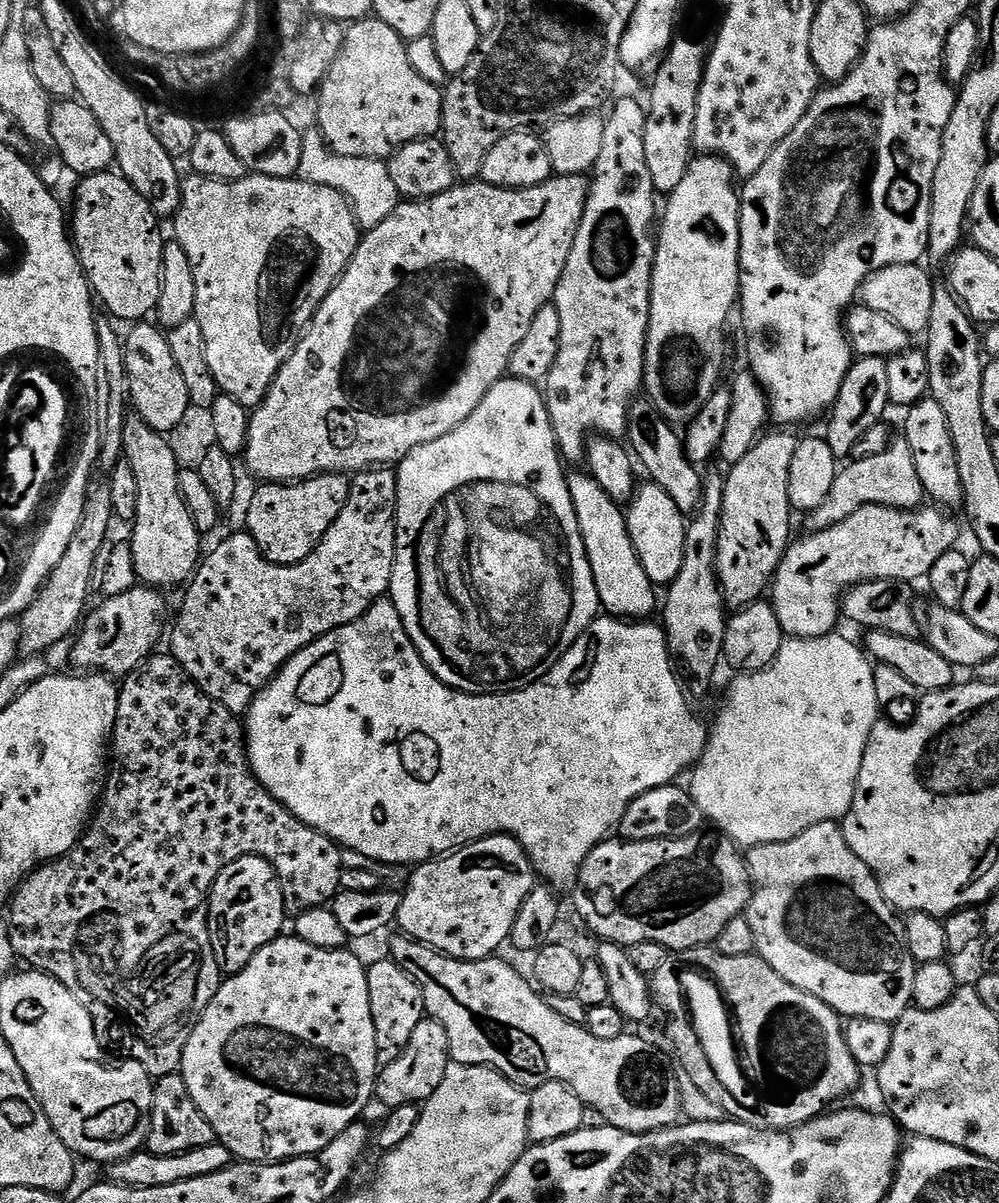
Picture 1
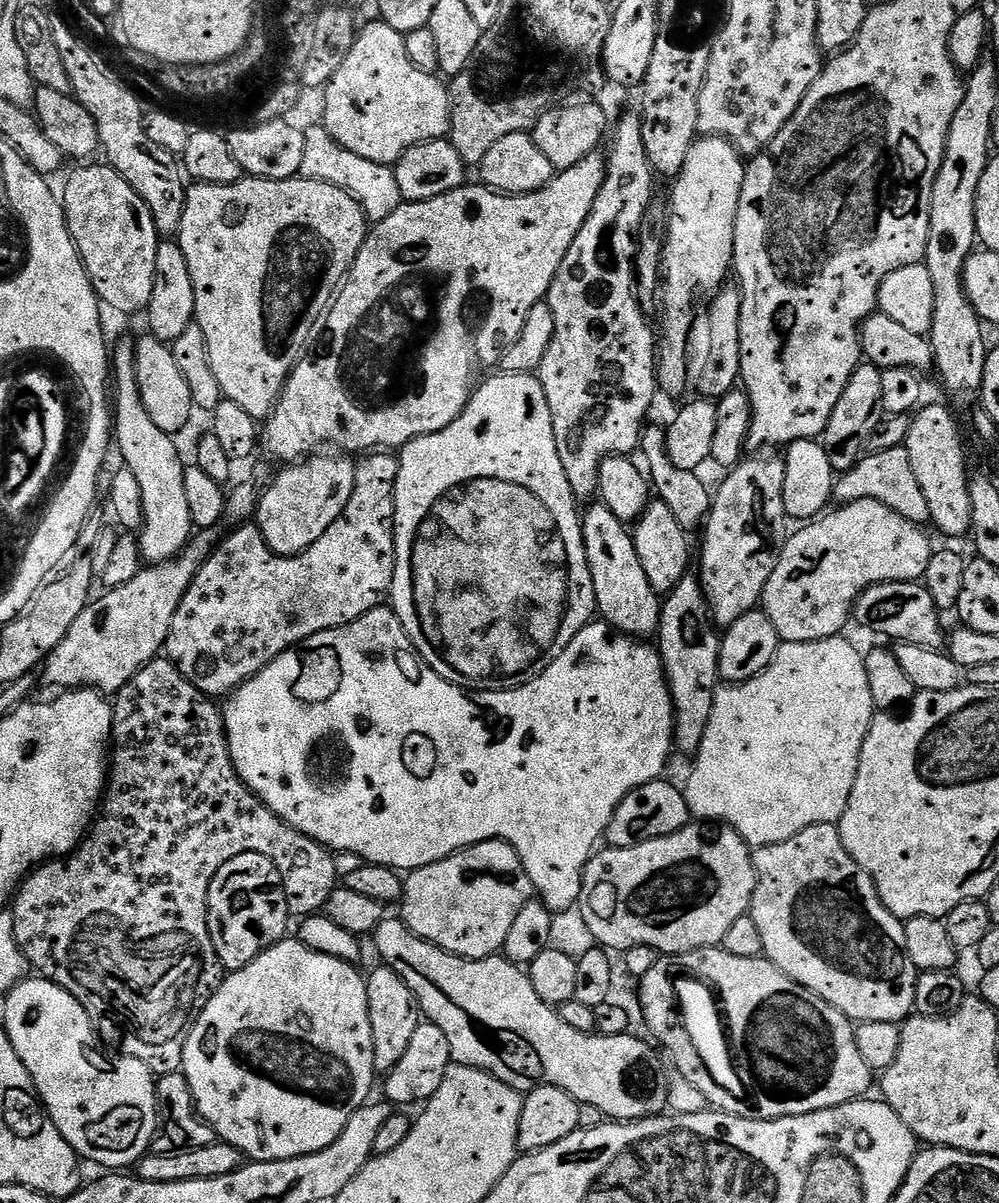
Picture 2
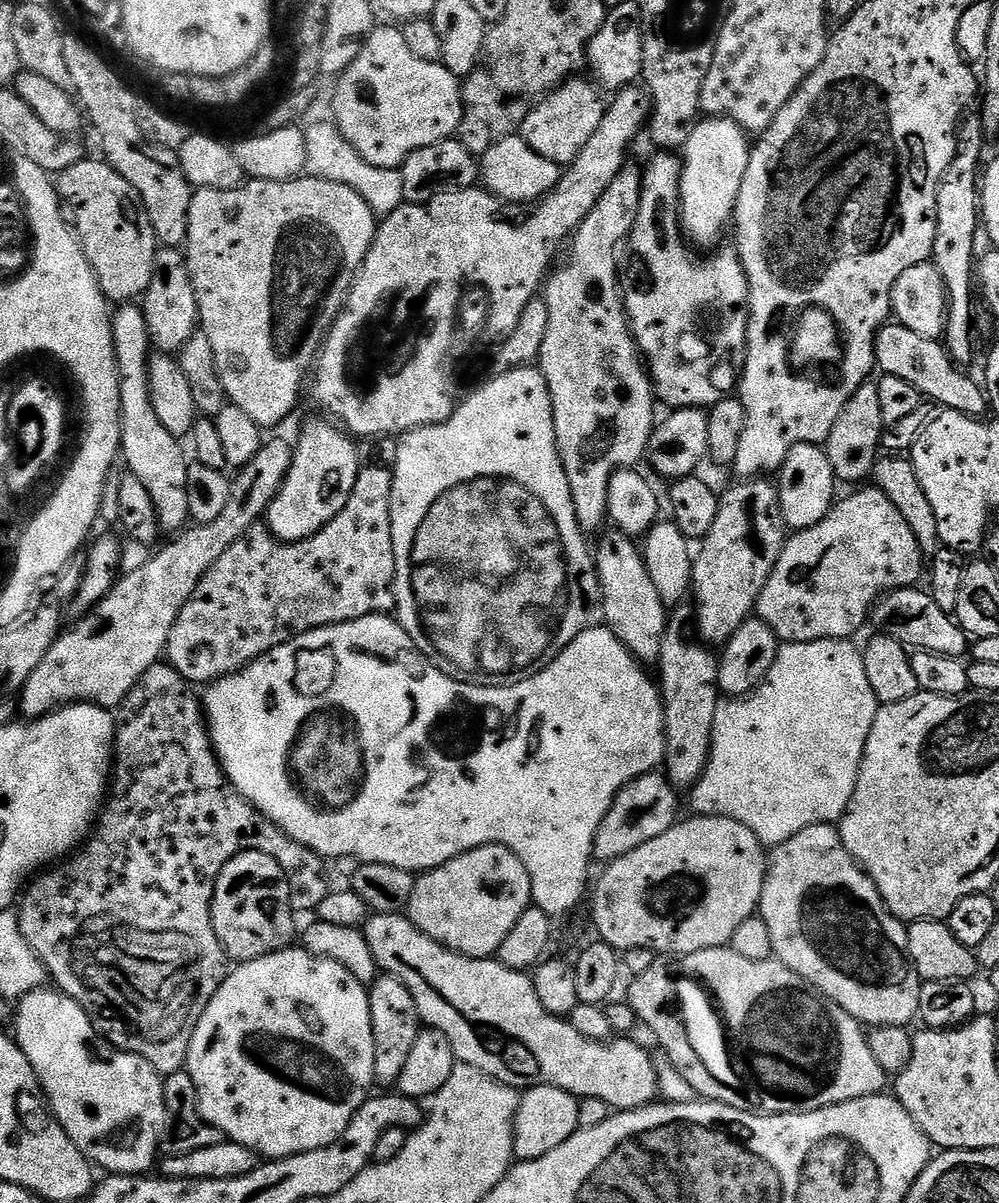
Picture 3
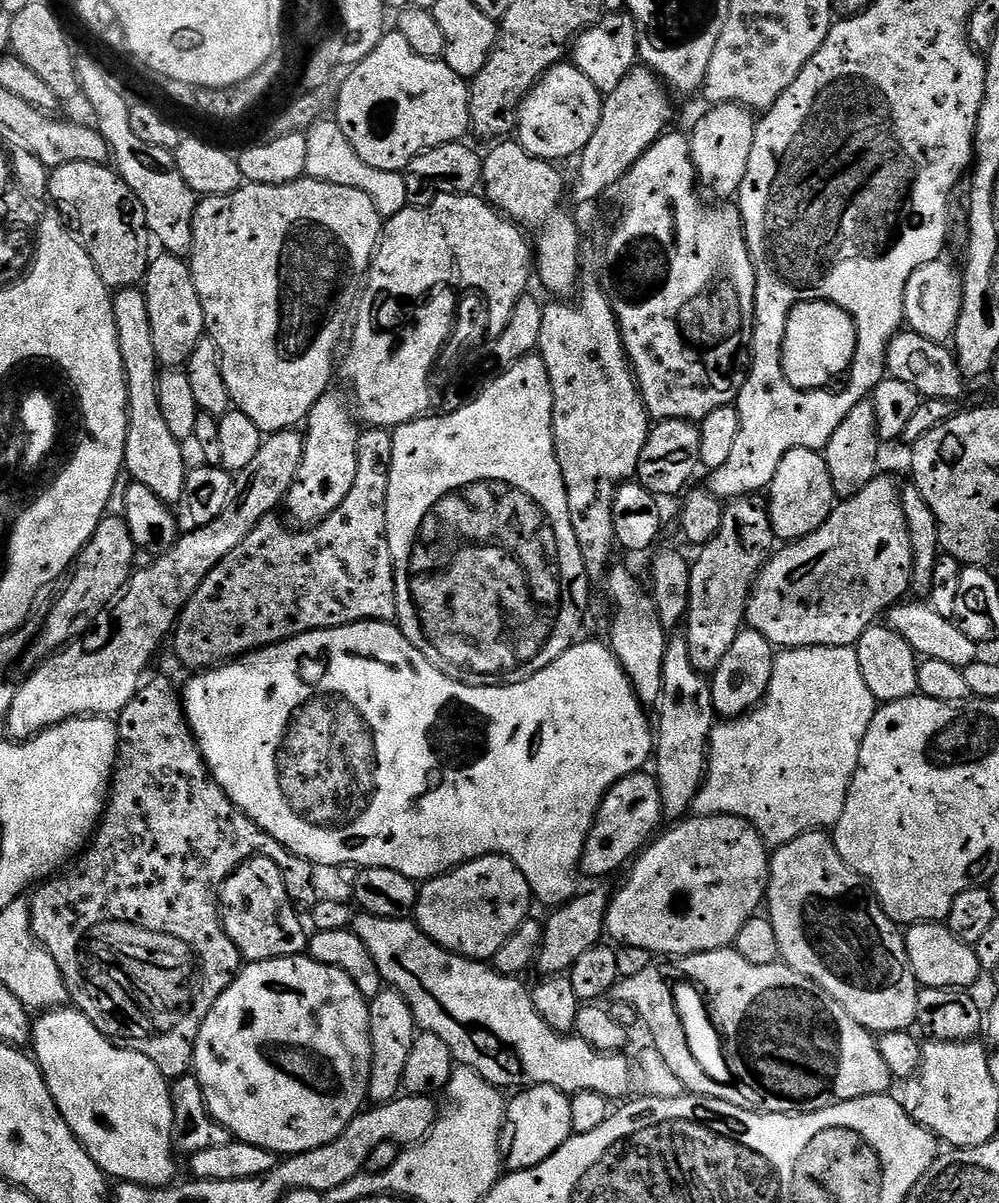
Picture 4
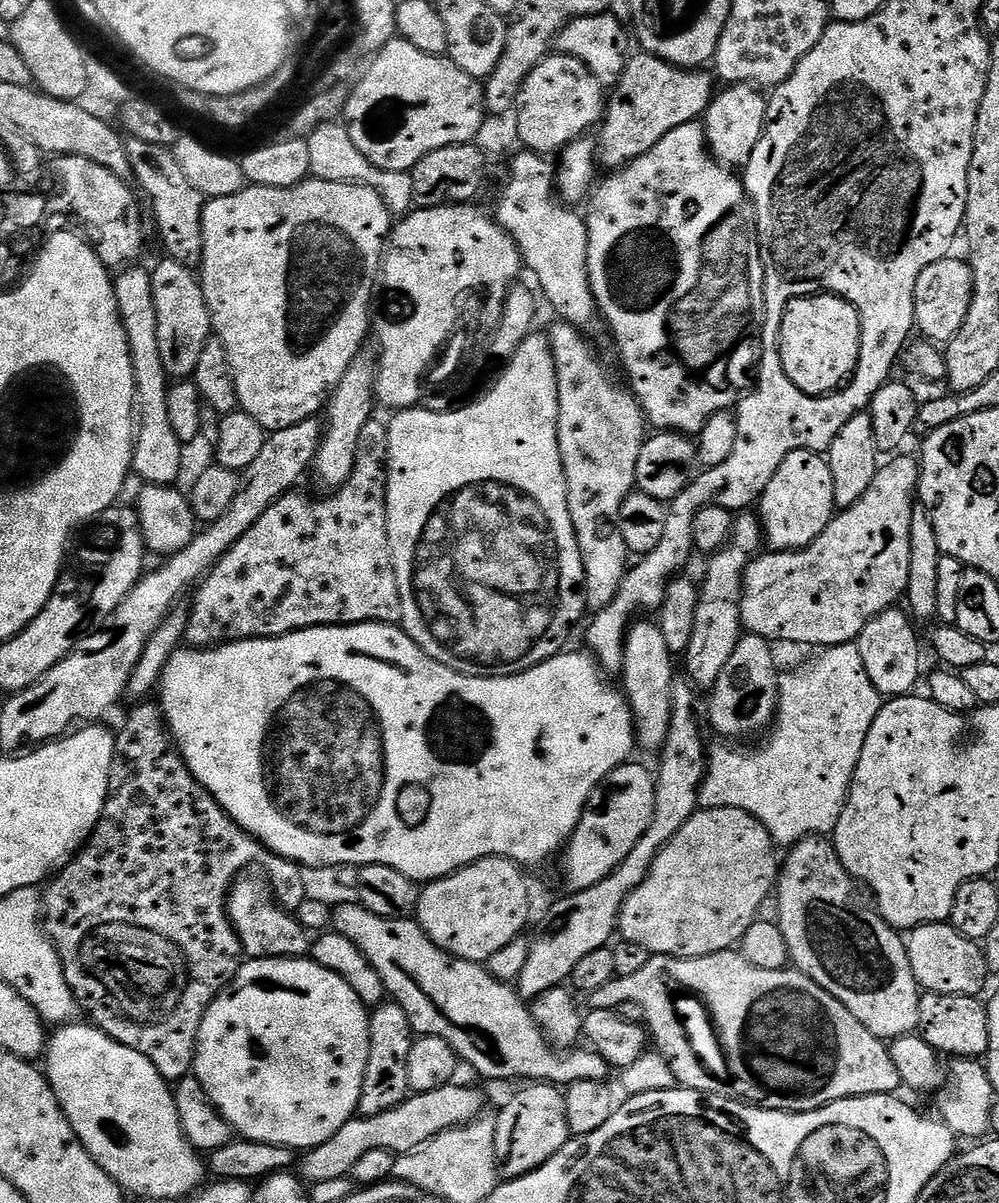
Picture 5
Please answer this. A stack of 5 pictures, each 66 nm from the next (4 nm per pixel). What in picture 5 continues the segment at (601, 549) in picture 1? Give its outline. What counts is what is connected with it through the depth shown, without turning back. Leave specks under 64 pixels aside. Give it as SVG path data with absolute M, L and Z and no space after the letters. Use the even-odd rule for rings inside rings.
M637 619L624 635L622 691L628 697L629 706L632 707L632 719L636 722L639 747L659 750L664 747L664 739L670 728L674 653L666 646L666 638L662 638L659 623L652 621L651 624L648 620L651 619Z

